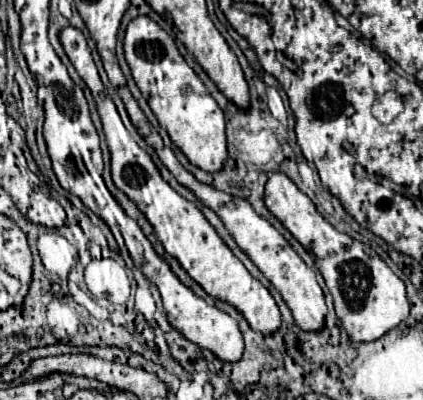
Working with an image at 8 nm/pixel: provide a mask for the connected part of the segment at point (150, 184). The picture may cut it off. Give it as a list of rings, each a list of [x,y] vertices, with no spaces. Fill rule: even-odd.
[[[69,26],[61,32],[61,44],[65,54],[69,56],[69,60],[73,62],[77,74],[83,78],[83,82],[87,84],[87,88],[91,90],[95,102],[97,102],[97,110],[103,122],[103,132],[109,144],[109,152],[111,152],[111,176],[115,186],[127,194],[127,198],[131,202],[137,204],[137,208],[145,214],[145,218],[149,220],[149,224],[155,230],[157,240],[163,244],[165,252],[171,254],[173,258],[179,260],[179,264],[185,268],[185,272],[199,284],[203,286],[203,290],[217,300],[223,300],[227,304],[231,304],[233,308],[237,308],[245,320],[251,324],[253,330],[269,336],[273,332],[279,330],[281,326],[281,314],[279,308],[273,300],[273,296],[269,294],[267,288],[263,288],[249,272],[247,268],[233,256],[233,252],[225,246],[225,242],[217,236],[215,228],[207,222],[207,218],[197,210],[195,204],[187,202],[183,196],[179,196],[159,174],[159,170],[155,168],[151,156],[141,150],[137,146],[137,142],[129,136],[127,128],[121,122],[121,116],[117,114],[117,108],[113,104],[113,100],[109,98],[109,94],[105,92],[105,86],[97,74],[97,66],[91,58],[91,50],[87,46],[85,36]]]

